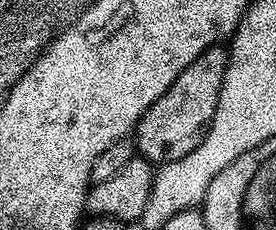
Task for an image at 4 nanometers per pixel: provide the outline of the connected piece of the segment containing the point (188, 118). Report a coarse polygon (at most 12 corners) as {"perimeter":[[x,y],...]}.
{"perimeter":[[207,49],[143,113],[135,151],[187,157],[219,105],[228,50]]}

